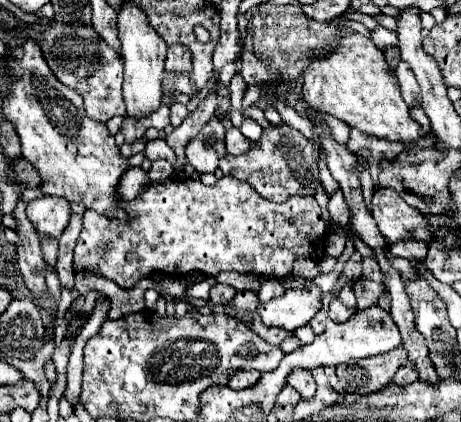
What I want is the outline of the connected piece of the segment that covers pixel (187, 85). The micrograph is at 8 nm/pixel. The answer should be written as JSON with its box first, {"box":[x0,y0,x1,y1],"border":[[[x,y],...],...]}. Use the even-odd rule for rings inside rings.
{"box":[162,72,194,104],"border":[[[164,72],[164,82],[162,82],[162,90],[164,90],[164,104],[172,104],[168,100],[168,96],[172,92],[184,92],[184,94],[194,94],[194,84],[190,80],[190,74],[170,74]]]}

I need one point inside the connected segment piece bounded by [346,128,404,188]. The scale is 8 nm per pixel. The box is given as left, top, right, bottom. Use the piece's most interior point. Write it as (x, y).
(370, 148)

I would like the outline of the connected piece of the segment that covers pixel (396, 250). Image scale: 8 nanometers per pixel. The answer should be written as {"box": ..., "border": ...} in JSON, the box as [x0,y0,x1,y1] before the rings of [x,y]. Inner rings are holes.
{"box":[389,240,428,261],"border":[[[408,240],[408,242],[397,242],[389,246],[390,251],[394,256],[405,258],[408,260],[416,260],[420,258],[421,261],[428,256],[428,244],[420,244],[420,242],[414,242],[414,240]]]}

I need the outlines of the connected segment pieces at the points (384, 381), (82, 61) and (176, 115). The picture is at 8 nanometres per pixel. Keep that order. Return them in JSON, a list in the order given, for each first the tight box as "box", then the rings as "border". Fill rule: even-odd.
[{"box":[336,346,406,394],"border":[[[400,346],[392,352],[358,360],[350,366],[338,366],[336,374],[344,392],[348,394],[370,394],[390,384],[396,370],[406,362],[406,350]]]},{"box":[42,18,126,122],"border":[[[52,18],[52,28],[44,32],[42,54],[56,78],[74,88],[84,98],[84,110],[90,118],[108,122],[112,116],[126,116],[122,98],[122,60],[90,26],[68,26]]]},{"box":[170,104,188,126],"border":[[[172,104],[170,106],[170,110],[172,110],[172,114],[170,114],[170,120],[172,120],[172,126],[178,126],[184,118],[186,118],[186,114],[188,114],[188,108],[184,106],[184,104]]]}]

